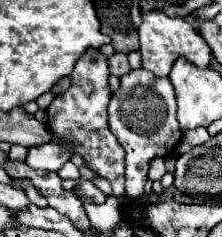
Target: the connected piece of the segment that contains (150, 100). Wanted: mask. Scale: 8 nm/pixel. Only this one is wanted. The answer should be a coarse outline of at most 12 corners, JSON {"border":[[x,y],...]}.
{"border":[[139,68],[109,102],[127,196],[181,140],[169,78]]}

